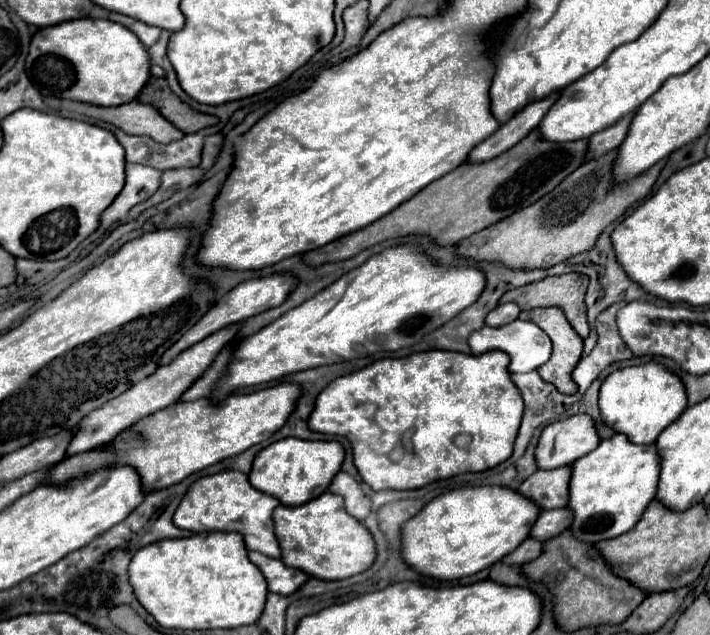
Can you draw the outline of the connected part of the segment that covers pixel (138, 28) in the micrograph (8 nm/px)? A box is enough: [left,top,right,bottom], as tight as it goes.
[108,13,160,47]

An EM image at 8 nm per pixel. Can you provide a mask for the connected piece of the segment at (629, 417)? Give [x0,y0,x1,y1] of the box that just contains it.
[600,361,688,443]

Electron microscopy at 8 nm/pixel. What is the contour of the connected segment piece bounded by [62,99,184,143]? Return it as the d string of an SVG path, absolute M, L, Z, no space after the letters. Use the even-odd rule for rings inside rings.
M64 99L62 109L112 123L114 127L118 127L130 135L136 135L136 133L150 135L158 143L170 143L170 141L184 137L184 133L178 131L174 125L170 125L170 121L166 121L152 105L144 105L136 99L130 103L118 105L118 107L98 107L92 103Z

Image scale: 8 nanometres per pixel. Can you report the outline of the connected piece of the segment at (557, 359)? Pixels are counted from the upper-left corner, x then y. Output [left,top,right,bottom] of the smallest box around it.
[520,307,582,395]

